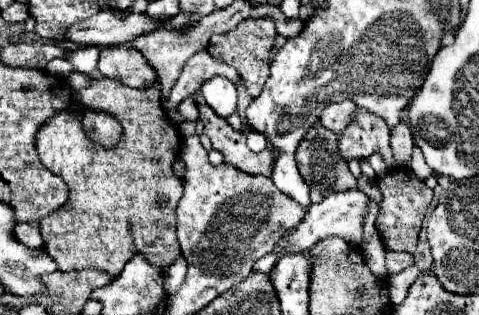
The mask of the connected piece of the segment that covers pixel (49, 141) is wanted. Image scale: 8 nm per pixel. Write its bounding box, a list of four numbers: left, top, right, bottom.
[36,79,182,277]

